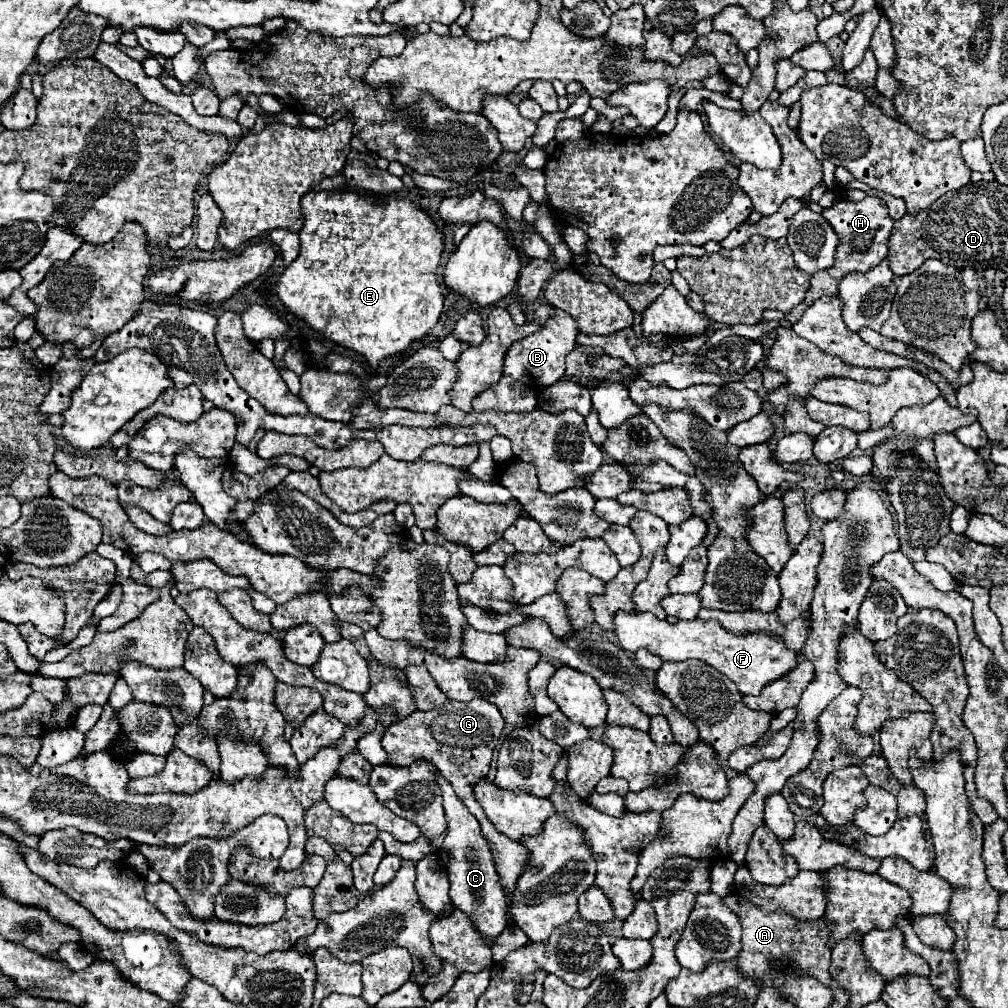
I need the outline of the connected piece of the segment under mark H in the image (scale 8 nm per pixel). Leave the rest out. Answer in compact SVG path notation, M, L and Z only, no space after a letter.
M866 197L862 201L836 201L832 207L822 209L822 215L832 225L832 229L836 231L836 235L840 239L838 249L836 249L836 263L828 271L824 271L826 275L812 275L810 289L806 291L804 303L796 305L792 311L786 313L786 319L790 323L796 323L802 317L804 309L808 309L818 297L836 295L838 293L838 281L846 273L870 269L870 267L878 265L882 259L886 259L886 253L888 253L888 237L892 233L894 221L888 215L886 203L882 199L878 199L878 197Z

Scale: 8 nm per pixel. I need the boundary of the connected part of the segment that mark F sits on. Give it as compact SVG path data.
M618 613L614 621L618 645L626 651L638 651L646 647L650 653L664 661L698 659L724 673L742 695L760 695L762 687L770 681L778 681L798 665L798 653L790 651L782 637L774 633L742 633L734 635L726 631L718 621L678 621L670 625L660 621L654 613Z

